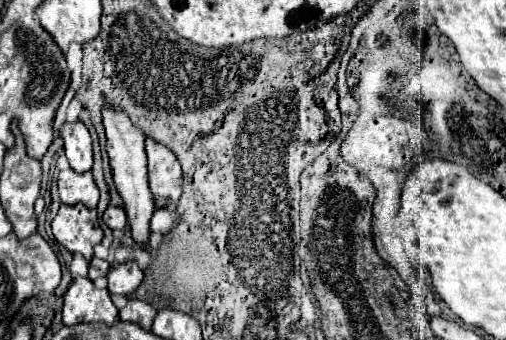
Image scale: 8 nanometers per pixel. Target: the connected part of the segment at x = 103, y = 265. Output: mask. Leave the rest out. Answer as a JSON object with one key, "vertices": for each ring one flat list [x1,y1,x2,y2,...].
{"vertices":[[94,257,94,259,90,261,88,277,94,281,94,279,98,279,98,277,106,277,108,271,110,271,110,263,108,263,108,261,102,261,102,259,98,259,98,257]]}

